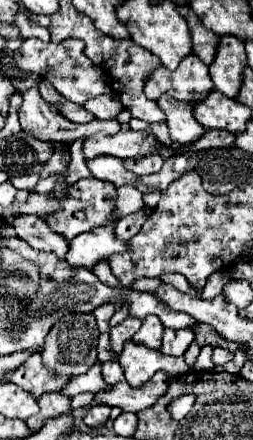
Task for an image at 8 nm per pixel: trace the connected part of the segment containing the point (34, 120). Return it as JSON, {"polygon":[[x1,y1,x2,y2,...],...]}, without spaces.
{"polygon":[[38,87,22,93,24,101,20,105,20,125,26,133,48,139,48,141,66,141,66,139,82,139,92,133,118,133,120,123,116,119,94,119,86,125,76,125,68,121,56,107,46,103,38,93]]}

